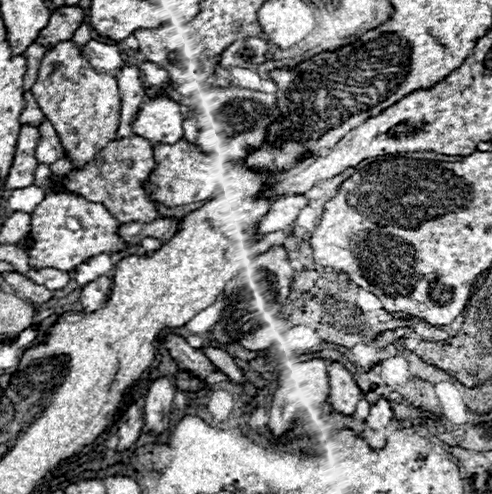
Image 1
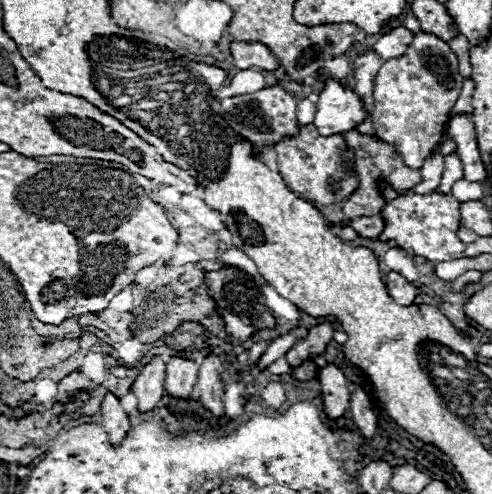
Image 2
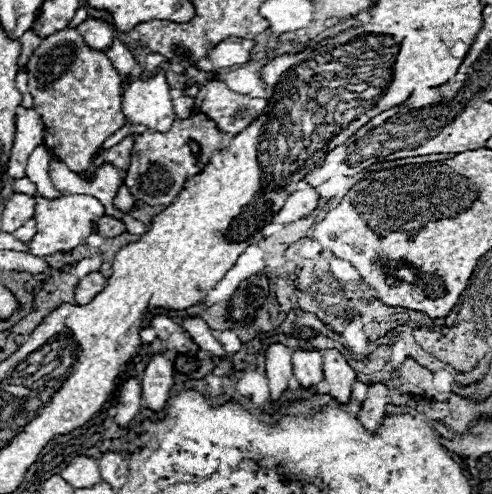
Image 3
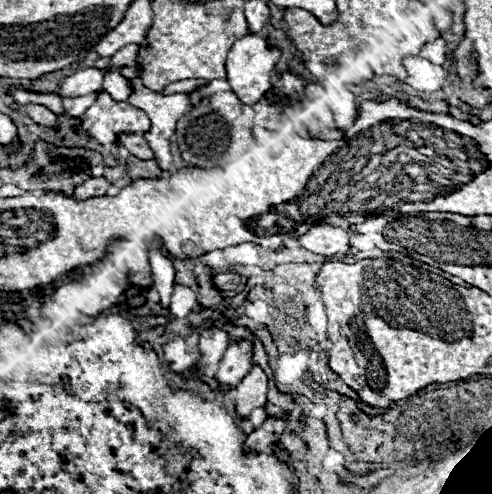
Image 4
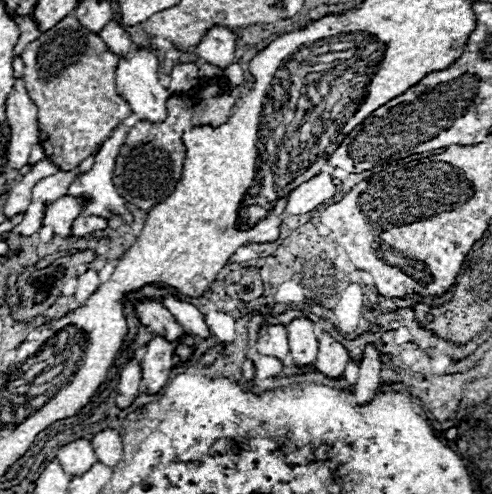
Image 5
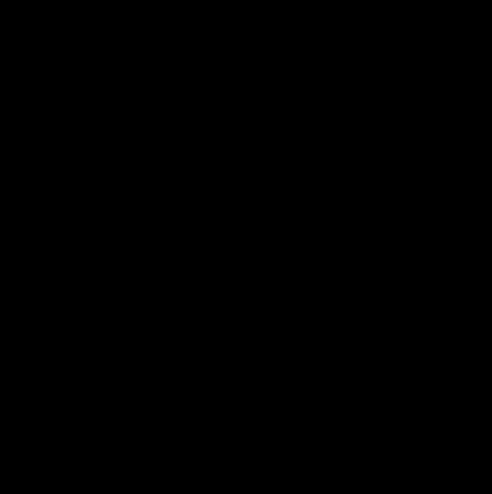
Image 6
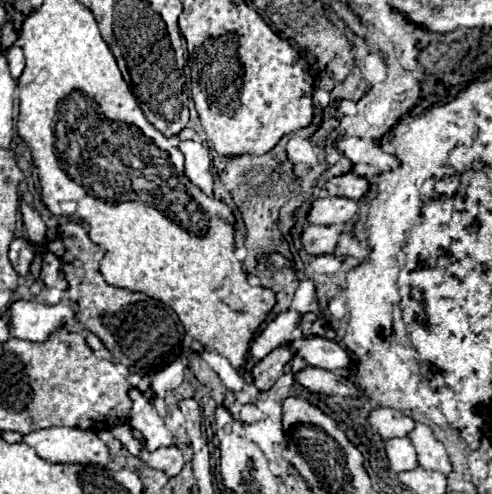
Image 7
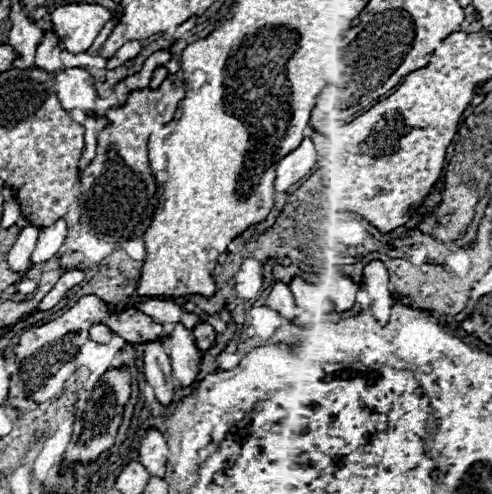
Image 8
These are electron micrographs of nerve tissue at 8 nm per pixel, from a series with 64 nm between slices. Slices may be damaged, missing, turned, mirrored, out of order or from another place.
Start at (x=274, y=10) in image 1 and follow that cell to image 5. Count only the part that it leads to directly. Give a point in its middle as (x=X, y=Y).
(x=294, y=0)

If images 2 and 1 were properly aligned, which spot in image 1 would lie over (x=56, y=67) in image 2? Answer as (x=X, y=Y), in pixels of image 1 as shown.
(x=433, y=63)

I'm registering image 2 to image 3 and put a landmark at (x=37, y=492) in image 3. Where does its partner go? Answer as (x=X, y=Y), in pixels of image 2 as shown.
(x=454, y=492)

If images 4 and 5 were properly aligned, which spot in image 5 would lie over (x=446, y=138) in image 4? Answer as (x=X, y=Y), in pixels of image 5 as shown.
(x=342, y=46)

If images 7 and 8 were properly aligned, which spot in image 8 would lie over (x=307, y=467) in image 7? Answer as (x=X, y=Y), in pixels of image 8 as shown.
(x=79, y=410)

